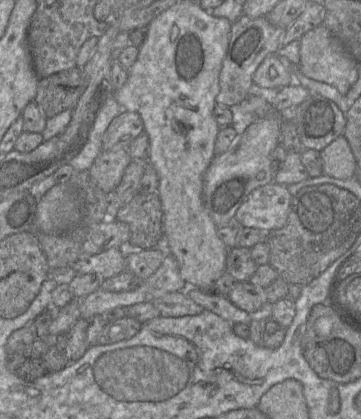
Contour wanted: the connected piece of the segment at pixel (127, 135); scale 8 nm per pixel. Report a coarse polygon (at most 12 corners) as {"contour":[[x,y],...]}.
{"contour":[[122,110],[106,130],[102,150],[128,149],[144,125]]}

